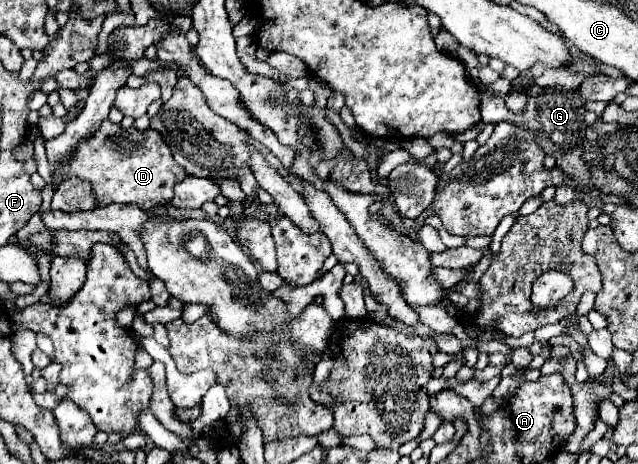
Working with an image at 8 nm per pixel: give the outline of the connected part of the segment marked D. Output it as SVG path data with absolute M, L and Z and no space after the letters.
M105 120L95 136L81 142L73 158L63 162L61 172L65 178L79 176L89 180L93 194L97 196L97 206L137 204L143 210L151 210L163 202L169 202L173 198L173 186L187 176L183 168L173 160L171 150L161 148L167 148L167 144L157 130L149 128L139 132L133 126L129 130L121 130L119 124Z

